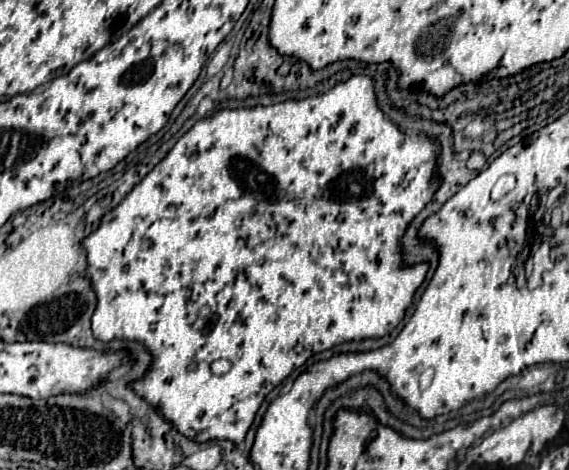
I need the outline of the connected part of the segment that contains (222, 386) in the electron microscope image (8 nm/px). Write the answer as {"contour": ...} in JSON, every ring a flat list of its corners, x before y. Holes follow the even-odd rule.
{"contour":[[353,75,349,77,347,81,341,81,337,83,335,87,331,87,329,91,325,93,319,93,319,95,313,95,313,97,307,97,307,99,299,99,299,101,281,101,281,103,275,103,275,105,255,105,255,107,241,107,241,109,221,109,217,113,213,113,211,117,205,117,205,119,199,119,199,123,195,123,177,143,175,147,165,155,165,159,161,159,153,171,149,171,129,193,127,197,115,207,111,209,109,213,105,213,99,221,99,227,87,235,83,239,83,249,87,251,87,281,91,283,91,289,95,291,97,295,97,307,95,307,95,313,91,317,91,329,93,329,93,335,95,339,103,341,103,343,109,343,113,339,121,339,121,341,139,341,153,357,147,373,139,379,139,381,133,381,129,383,129,387,141,397,145,399,151,407,155,407,163,419,167,419,169,423,173,423,173,427,185,435,187,439,191,441,197,441,197,443,205,443,205,441,233,441,233,443,243,443,243,437,247,435,253,419,255,419,255,413,259,411,263,399,267,397,267,393,271,393,285,377,291,375,293,369,305,365,305,361,325,349,331,349,335,345,341,345,345,341,363,341,363,339,379,339,379,337,385,337,387,333,391,333,403,319,407,307,411,305,413,301,413,295,415,291,419,289,419,285,423,283,425,279,425,273,429,269,429,263,415,263,415,265,405,265,403,263,403,249,401,249,401,237,405,235,407,231,407,225,415,219,415,215,433,199,433,193,439,189,441,185,441,177,437,173,437,157,439,157,439,143,427,135,415,135,415,137,407,137,397,123,393,123,389,117,385,117,385,113,379,109,377,105,377,99,375,99,375,81,371,77,365,77,365,75],[217,359,227,359,231,363,231,369,223,375,213,375,211,373,211,363,217,361]]}

